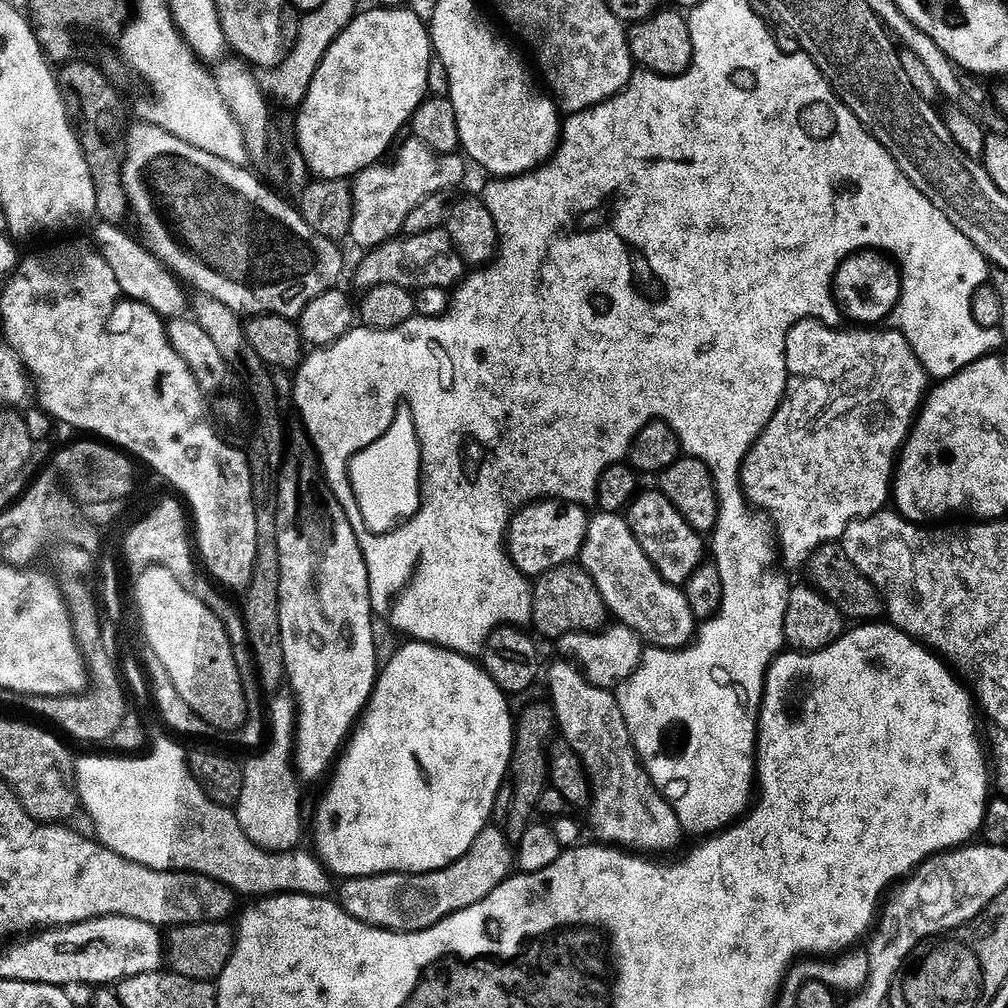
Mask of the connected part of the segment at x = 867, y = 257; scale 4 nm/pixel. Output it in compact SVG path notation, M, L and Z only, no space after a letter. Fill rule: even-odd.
M861 250L846 258L838 266L832 282L832 293L836 304L850 310L855 324L880 326L897 311L902 295L902 277L899 267L887 255L871 250Z

